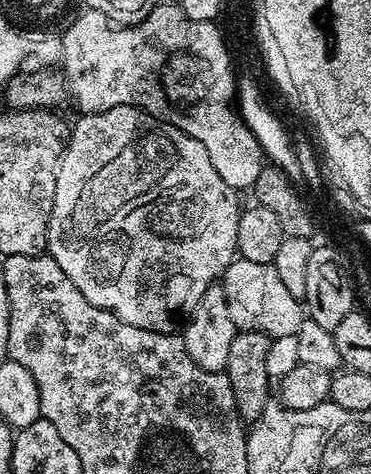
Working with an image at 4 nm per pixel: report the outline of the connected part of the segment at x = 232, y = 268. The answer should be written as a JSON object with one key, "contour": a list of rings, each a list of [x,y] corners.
{"contour":[[[236,258],[224,270],[221,283],[236,329],[244,332],[263,332],[274,338],[296,335],[302,326],[305,319],[304,305],[300,297],[291,294],[285,282],[281,282],[274,266]]]}

